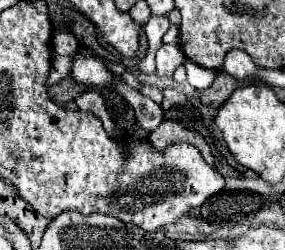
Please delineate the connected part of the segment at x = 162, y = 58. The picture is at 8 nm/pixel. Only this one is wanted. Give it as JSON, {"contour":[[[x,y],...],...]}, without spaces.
{"contour":[[[161,44],[157,54],[155,54],[155,64],[157,64],[157,74],[159,76],[171,76],[177,66],[185,62],[185,54],[177,44]]]}

